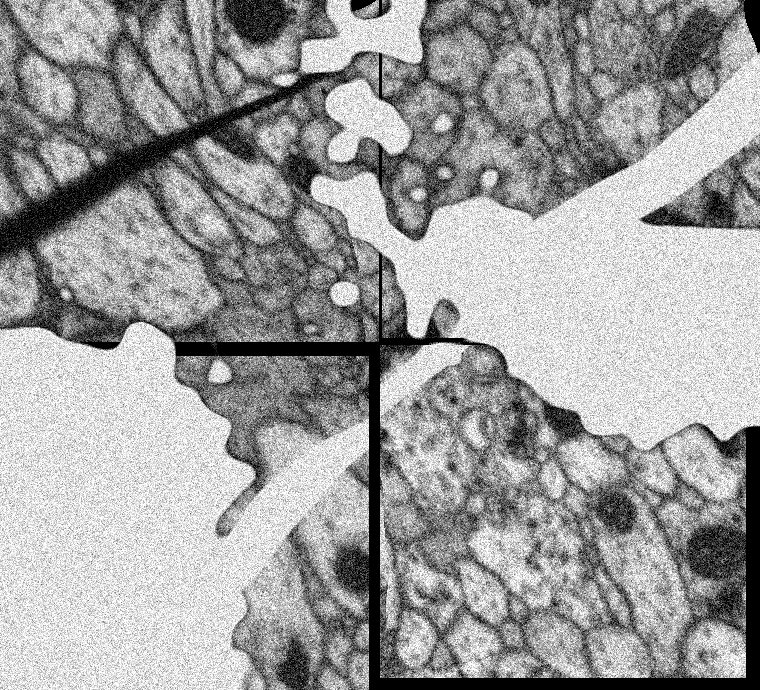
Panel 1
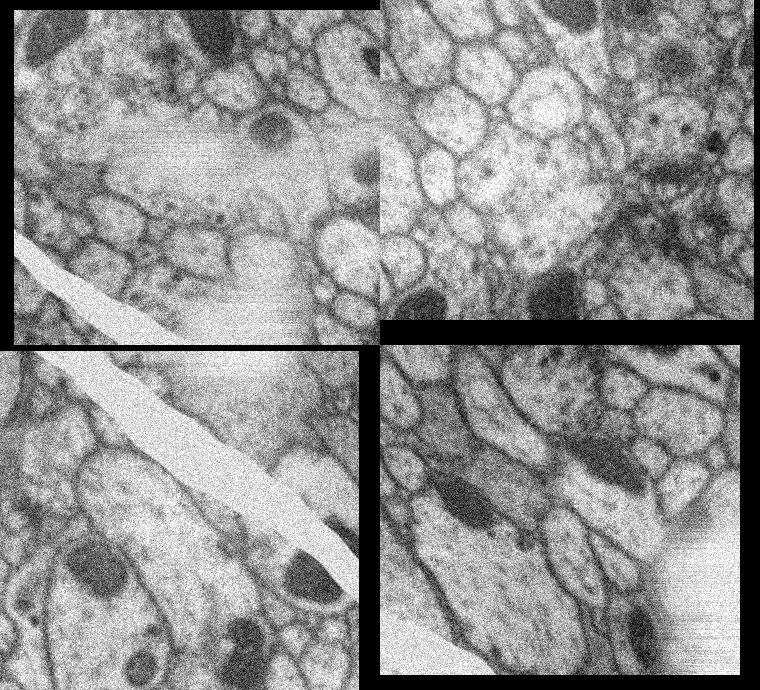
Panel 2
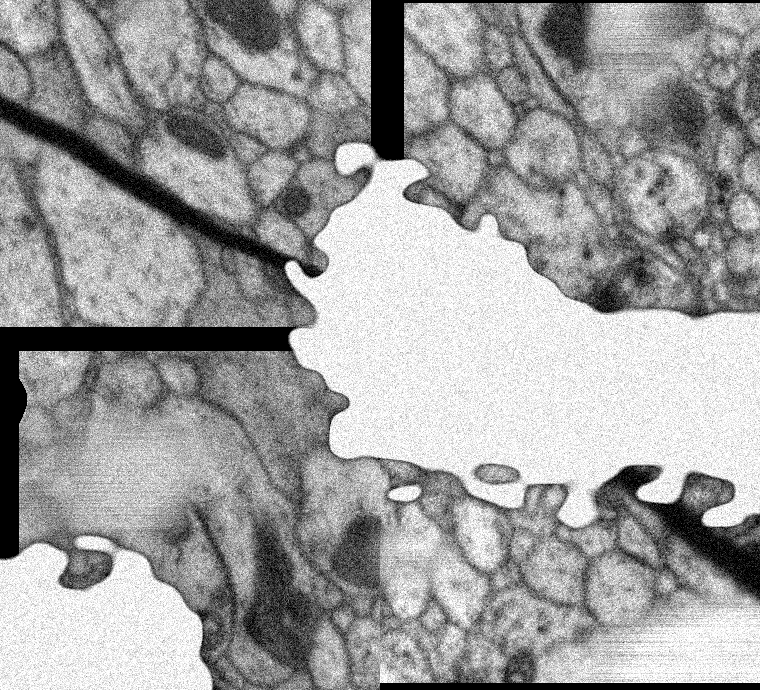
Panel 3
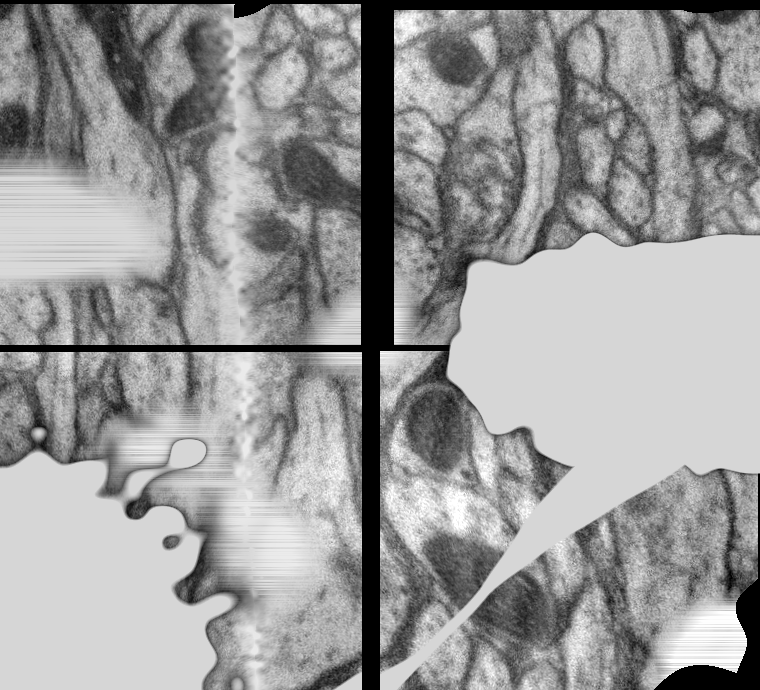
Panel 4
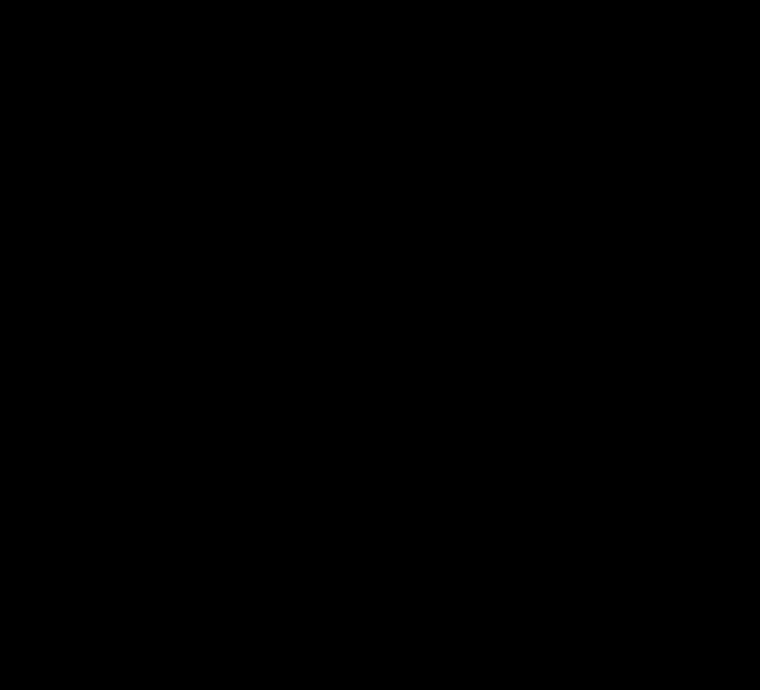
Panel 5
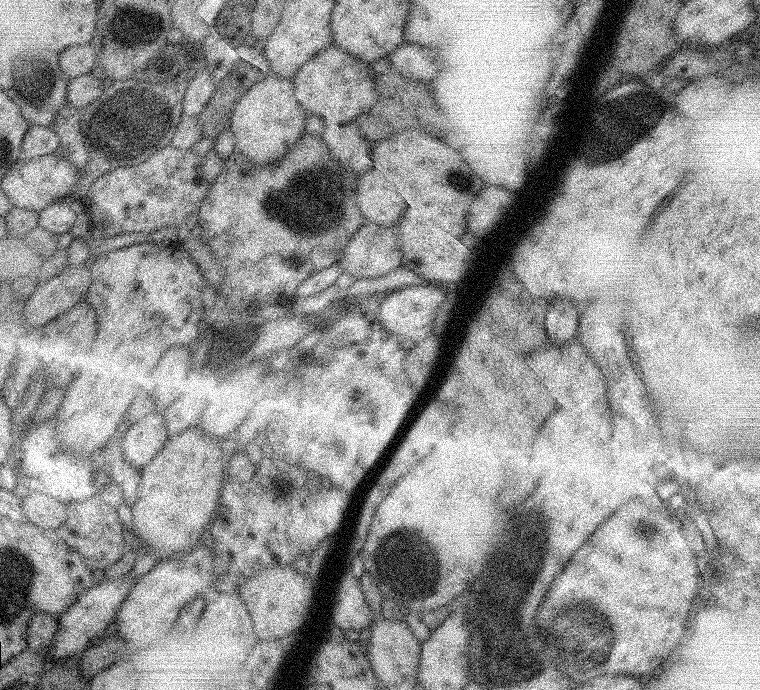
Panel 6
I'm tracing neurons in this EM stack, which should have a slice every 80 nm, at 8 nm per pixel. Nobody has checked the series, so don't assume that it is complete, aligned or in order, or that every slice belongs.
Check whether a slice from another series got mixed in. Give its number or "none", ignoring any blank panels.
4

